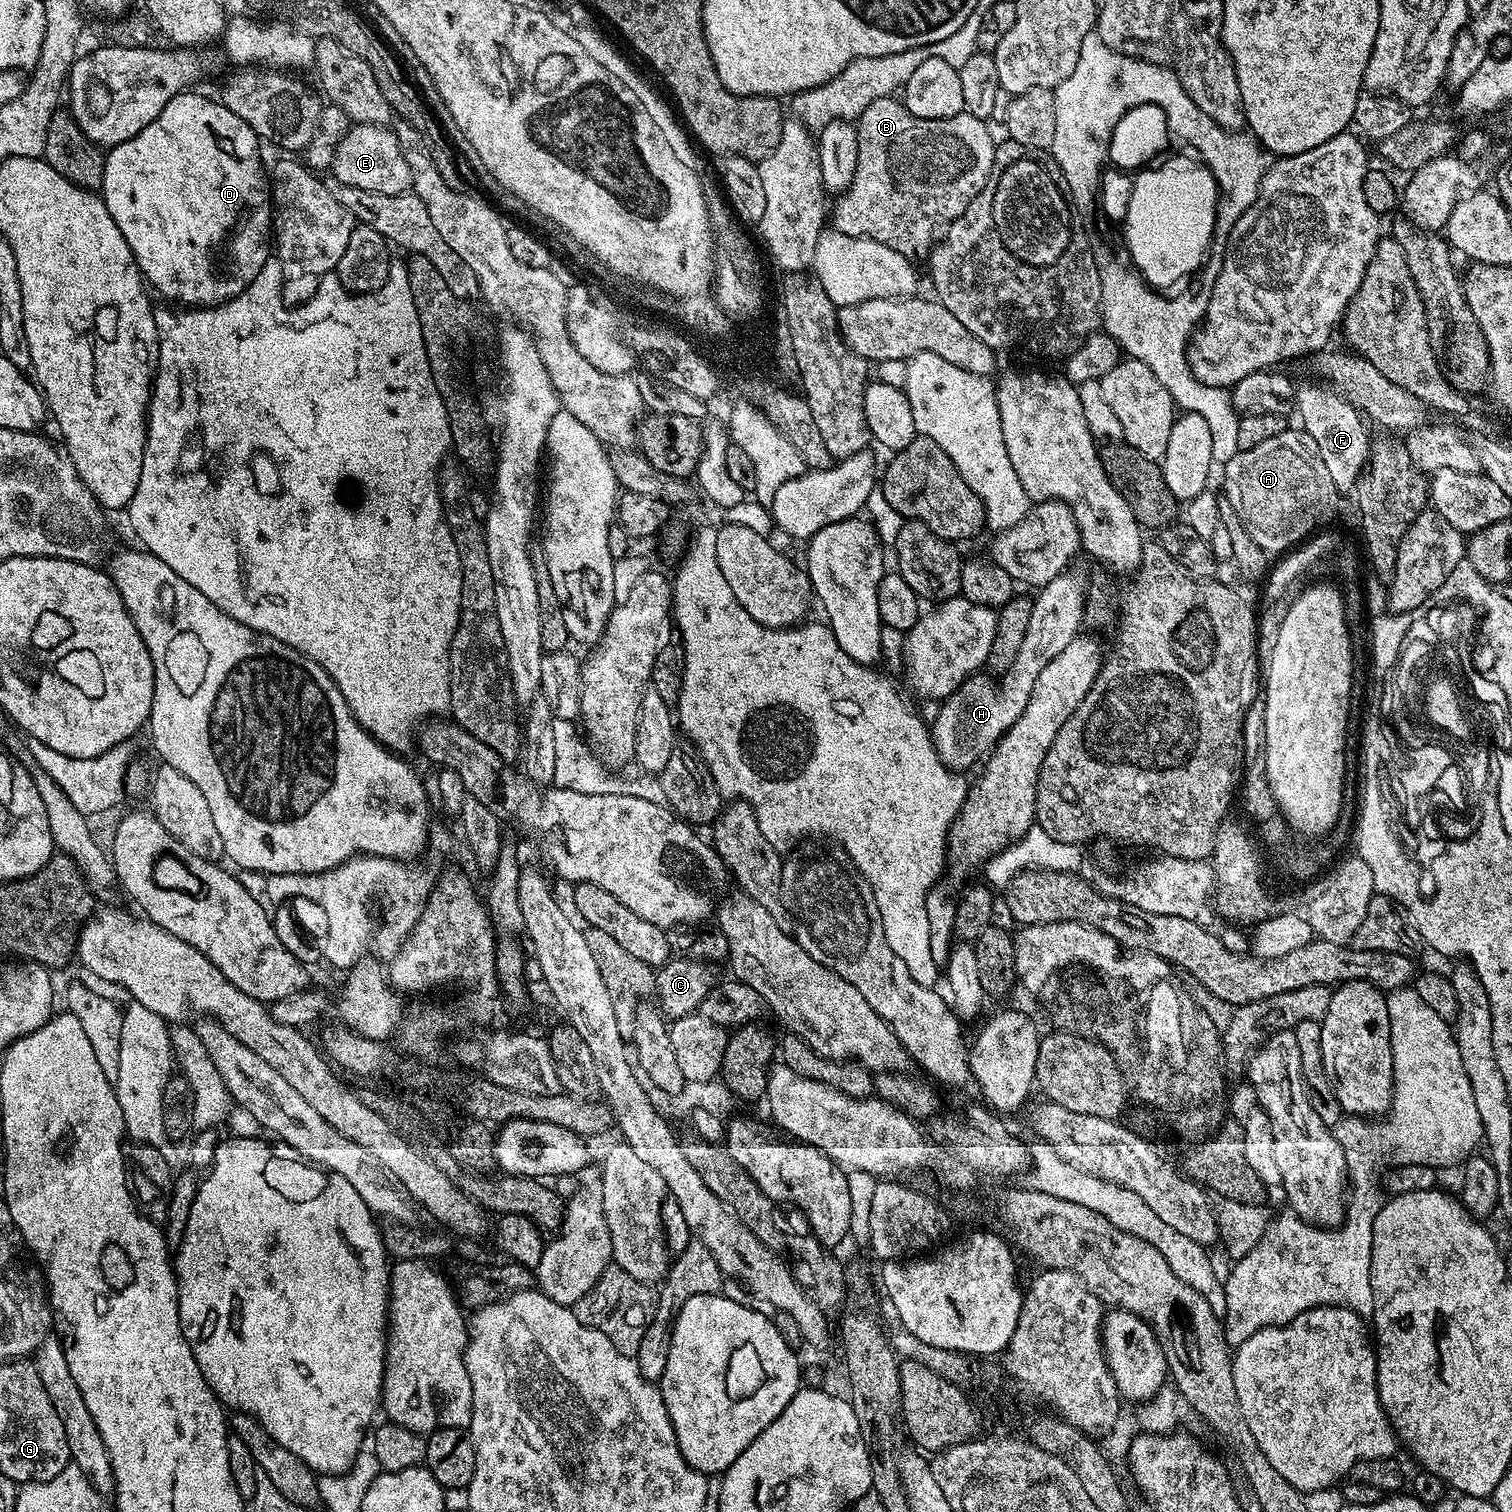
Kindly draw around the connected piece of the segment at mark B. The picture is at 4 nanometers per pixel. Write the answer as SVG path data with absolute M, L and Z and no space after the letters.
M895 95L870 102L856 124L858 170L854 170L851 186L839 193L836 209L831 209L831 227L842 234L873 239L909 258L927 257L937 243L938 233L960 217L986 186L998 147L988 127L966 111L954 118L916 118Z

